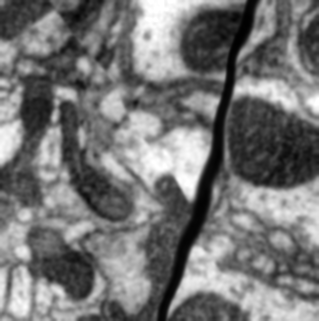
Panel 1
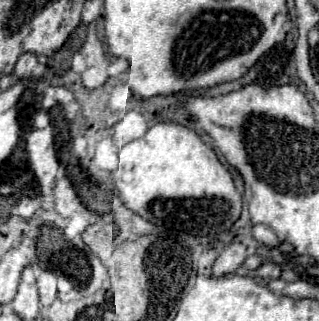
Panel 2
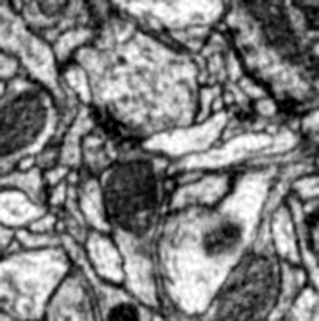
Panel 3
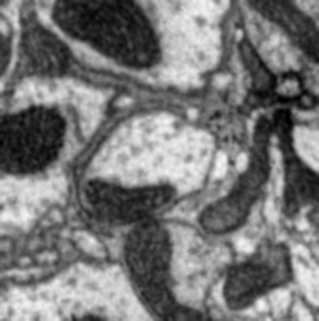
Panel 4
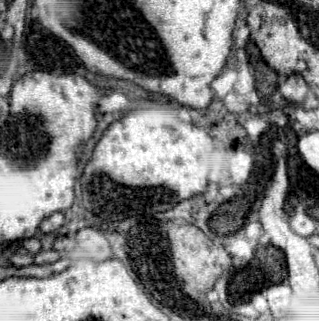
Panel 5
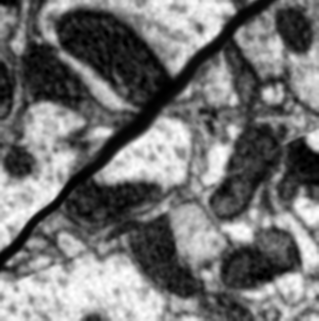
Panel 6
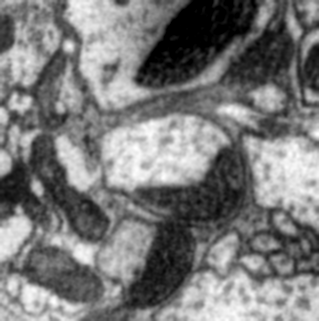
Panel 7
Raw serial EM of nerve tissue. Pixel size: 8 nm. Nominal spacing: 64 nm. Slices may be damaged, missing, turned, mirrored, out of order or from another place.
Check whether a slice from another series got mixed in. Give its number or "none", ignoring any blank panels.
3

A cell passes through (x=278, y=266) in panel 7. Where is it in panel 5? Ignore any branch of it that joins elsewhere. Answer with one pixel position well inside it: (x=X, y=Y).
(x=43, y=258)

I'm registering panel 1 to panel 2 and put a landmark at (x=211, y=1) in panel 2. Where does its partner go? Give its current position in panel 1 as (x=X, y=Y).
(x=213, y=3)

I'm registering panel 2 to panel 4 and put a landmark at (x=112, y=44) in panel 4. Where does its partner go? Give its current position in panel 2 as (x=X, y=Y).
(x=206, y=62)

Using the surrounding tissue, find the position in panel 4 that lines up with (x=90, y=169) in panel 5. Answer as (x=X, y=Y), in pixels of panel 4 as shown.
(x=86, y=172)

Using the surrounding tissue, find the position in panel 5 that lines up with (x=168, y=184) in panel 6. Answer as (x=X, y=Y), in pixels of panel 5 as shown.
(x=189, y=188)

